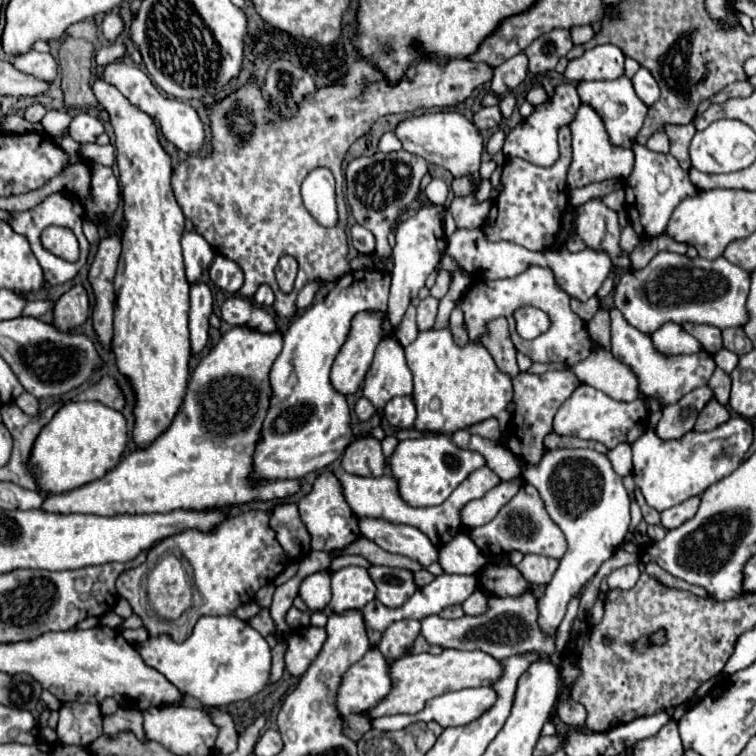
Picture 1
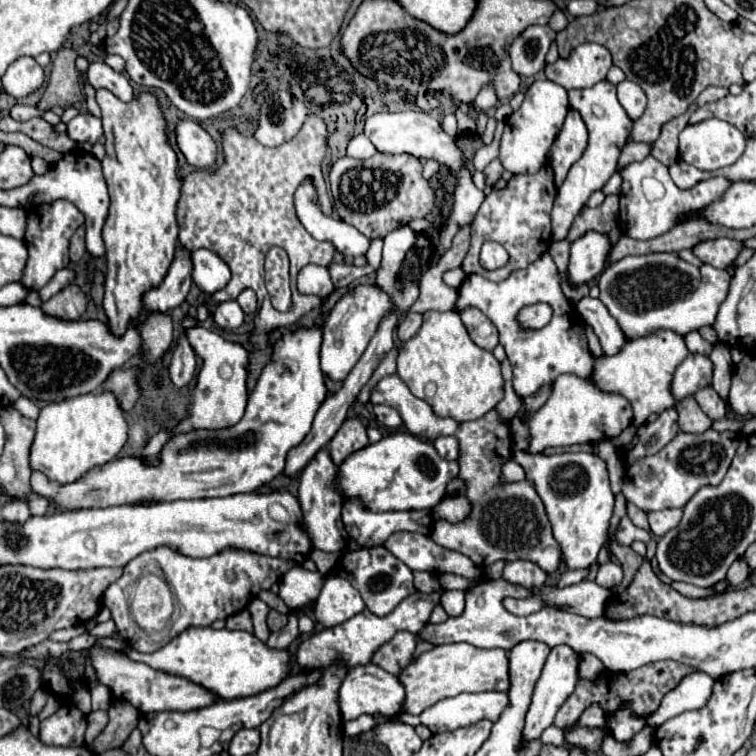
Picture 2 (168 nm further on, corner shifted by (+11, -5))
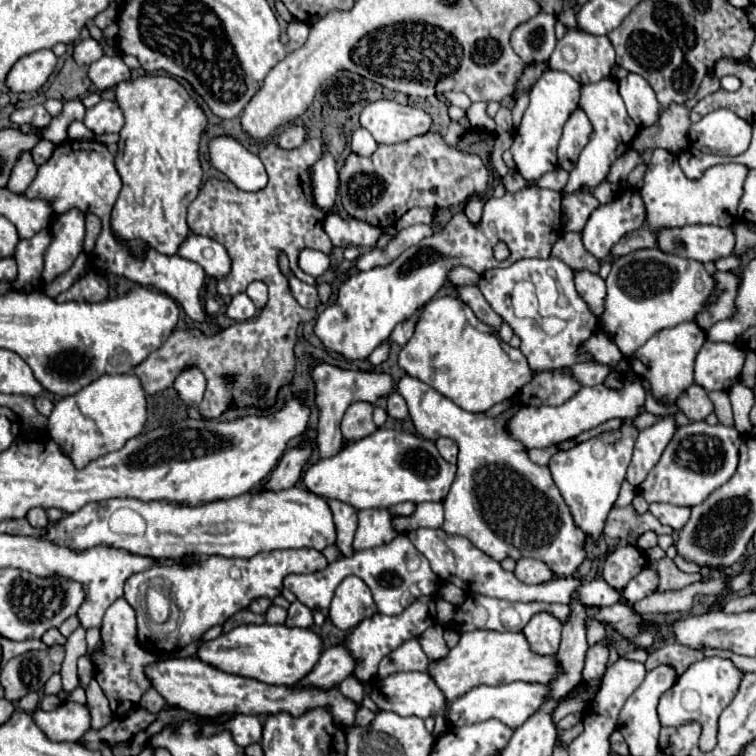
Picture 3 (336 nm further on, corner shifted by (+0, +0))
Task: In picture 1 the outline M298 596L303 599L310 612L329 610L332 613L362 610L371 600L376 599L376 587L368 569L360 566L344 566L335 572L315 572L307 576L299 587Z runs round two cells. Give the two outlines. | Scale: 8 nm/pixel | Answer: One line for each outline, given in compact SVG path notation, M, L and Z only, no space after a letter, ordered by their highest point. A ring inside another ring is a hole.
M344 566L330 573L332 598L327 610L332 613L362 610L376 599L376 587L368 569L360 566Z
M331 571L315 572L301 582L298 596L303 599L310 612L327 610L332 598L330 573Z

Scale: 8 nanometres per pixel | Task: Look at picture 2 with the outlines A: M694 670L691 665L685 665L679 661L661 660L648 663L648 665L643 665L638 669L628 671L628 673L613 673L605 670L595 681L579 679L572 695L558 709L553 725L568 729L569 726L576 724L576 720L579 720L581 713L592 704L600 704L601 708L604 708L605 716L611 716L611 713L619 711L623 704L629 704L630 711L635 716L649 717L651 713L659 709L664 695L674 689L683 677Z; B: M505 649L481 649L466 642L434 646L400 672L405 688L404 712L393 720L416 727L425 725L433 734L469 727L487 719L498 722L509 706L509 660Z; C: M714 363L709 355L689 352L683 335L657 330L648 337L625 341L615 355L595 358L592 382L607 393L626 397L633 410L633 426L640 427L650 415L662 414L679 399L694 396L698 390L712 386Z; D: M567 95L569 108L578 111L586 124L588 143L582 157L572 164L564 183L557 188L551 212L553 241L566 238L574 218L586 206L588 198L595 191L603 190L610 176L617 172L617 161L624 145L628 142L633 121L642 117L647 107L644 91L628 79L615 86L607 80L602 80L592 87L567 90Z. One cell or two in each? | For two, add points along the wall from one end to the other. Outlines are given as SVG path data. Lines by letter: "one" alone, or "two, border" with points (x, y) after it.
A: one
B: two, border (507, 692), (499, 690), (464, 691), (441, 698), (418, 714), (404, 712)
C: two, border (689, 352), (673, 372), (671, 393), (676, 400)
D: two, border (615, 85), (617, 101), (632, 122)

